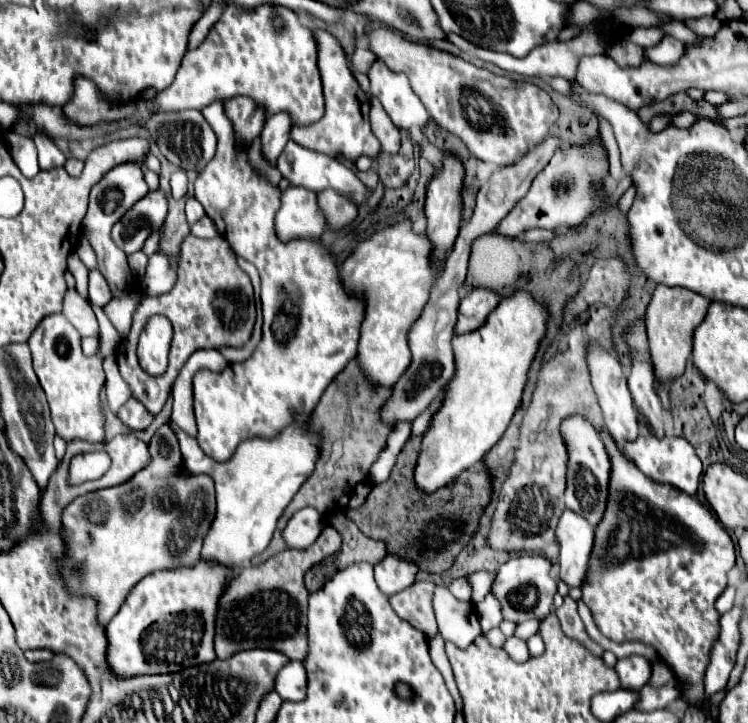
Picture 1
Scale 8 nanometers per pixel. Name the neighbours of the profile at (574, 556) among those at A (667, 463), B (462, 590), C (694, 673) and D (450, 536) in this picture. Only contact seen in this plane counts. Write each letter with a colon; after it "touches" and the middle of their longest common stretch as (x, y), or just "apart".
A: apart
B: apart
C: touches (589, 556)
D: apart

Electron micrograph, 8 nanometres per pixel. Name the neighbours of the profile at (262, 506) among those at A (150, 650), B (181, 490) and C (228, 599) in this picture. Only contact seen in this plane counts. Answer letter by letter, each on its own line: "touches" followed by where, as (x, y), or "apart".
A: touches (217, 564)
B: touches (214, 510)
C: touches (242, 568)

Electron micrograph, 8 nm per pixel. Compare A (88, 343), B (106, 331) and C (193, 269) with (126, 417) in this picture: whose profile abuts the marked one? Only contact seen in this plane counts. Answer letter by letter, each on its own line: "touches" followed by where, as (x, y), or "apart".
A: apart
B: apart
C: touches (143, 406)

